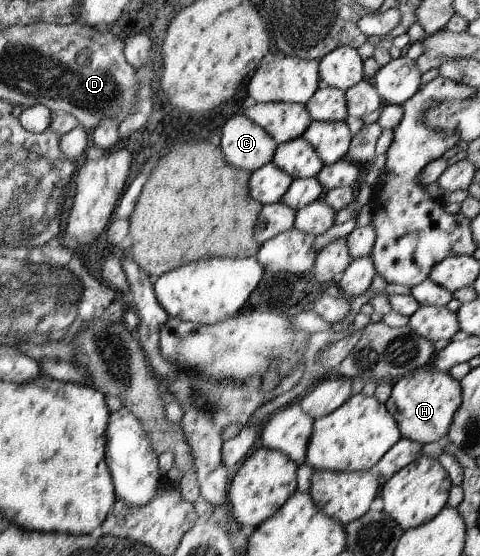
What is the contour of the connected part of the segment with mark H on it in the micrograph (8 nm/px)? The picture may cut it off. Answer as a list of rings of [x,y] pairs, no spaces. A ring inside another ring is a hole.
[[[418,369],[393,382],[386,408],[394,417],[402,437],[420,445],[443,442],[449,433],[454,415],[462,402],[461,386],[448,372],[435,369]]]

